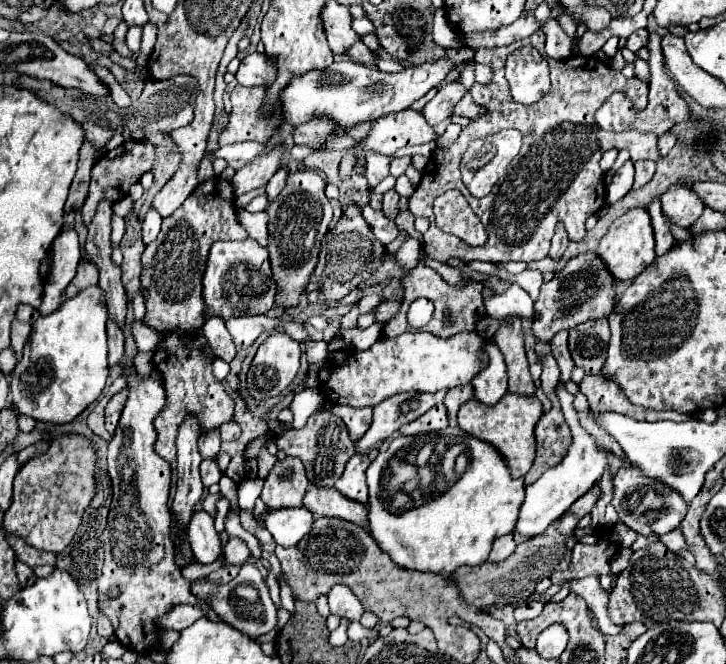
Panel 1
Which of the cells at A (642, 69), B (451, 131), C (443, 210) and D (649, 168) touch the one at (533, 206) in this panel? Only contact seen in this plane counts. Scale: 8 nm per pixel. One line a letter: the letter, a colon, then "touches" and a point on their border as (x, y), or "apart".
A: touches (641, 81)
B: touches (453, 142)
C: touches (471, 209)
D: touches (645, 160)

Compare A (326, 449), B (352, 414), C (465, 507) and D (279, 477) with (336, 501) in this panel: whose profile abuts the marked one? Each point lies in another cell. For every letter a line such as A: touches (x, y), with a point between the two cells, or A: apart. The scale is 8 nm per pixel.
A: touches (322, 486)
B: apart
C: touches (366, 518)
D: touches (303, 495)

